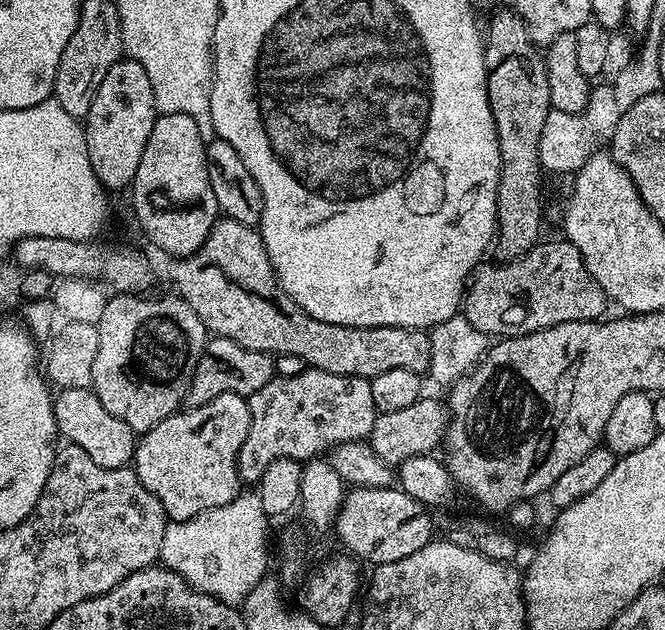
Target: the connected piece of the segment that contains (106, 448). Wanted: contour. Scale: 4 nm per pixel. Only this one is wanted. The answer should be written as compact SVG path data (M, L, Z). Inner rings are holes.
M62 388L54 396L54 416L56 431L67 443L78 446L90 454L93 462L107 468L127 468L133 463L138 443L137 433L122 422L122 418L114 418L102 402L98 402L98 394L91 388Z

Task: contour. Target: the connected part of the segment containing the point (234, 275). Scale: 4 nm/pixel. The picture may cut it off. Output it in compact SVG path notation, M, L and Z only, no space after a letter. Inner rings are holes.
M227 218L217 219L215 226L210 230L210 234L206 238L206 242L202 242L202 246L193 256L186 256L175 261L176 264L172 268L172 280L176 283L175 291L181 298L192 307L194 314L198 314L198 318L202 318L202 322L207 326L209 333L217 336L225 336L234 342L238 342L238 346L242 346L251 352L267 352L273 357L282 354L294 354L297 358L302 358L305 365L317 368L323 372L330 374L342 374L343 376L362 376L371 378L378 374L383 374L385 370L414 370L415 372L424 374L429 371L431 366L431 338L429 333L422 328L403 328L402 326L378 326L377 328L355 328L354 326L342 326L341 324L331 324L330 322L322 322L318 318L314 318L310 314L306 314L306 310L302 310L290 297L282 290L282 286L276 281L276 272L272 269L272 263L268 261L266 254L266 246L262 242L259 231L250 226L242 226L242 222L234 222Z

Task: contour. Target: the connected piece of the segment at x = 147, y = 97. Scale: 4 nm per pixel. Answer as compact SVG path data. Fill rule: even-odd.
M127 58L114 62L106 78L102 78L102 86L98 86L98 94L94 94L94 102L90 102L90 110L82 120L90 166L105 189L127 189L131 185L157 115L154 90L150 90L146 70Z

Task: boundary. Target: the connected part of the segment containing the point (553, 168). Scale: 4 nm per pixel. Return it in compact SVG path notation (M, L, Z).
M597 85L588 107L583 113L549 109L543 124L542 137L539 138L539 162L541 168L552 174L574 174L591 158L593 153L607 145L622 114L615 101L611 85Z

